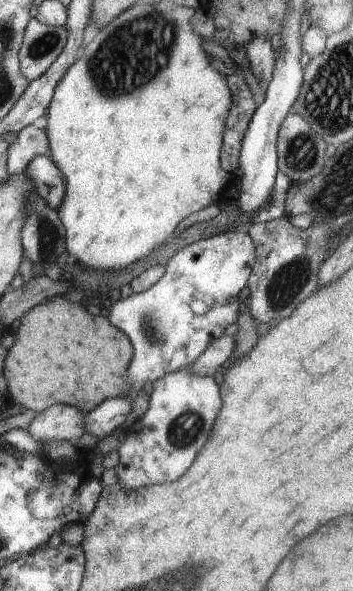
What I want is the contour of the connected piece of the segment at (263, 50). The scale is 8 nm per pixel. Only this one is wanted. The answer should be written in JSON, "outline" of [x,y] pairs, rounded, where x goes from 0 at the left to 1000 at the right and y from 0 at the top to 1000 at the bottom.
{"outline":[[[739,59],[694,80],[694,86],[717,132],[751,151],[768,137],[782,88],[773,86],[762,68]]]}

